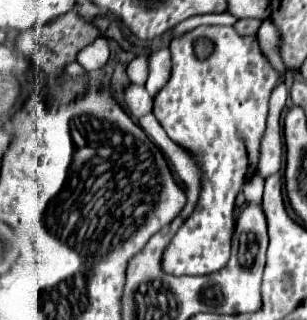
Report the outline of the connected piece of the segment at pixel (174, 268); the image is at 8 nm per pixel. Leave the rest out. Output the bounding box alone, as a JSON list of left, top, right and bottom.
[153,27,281,275]

